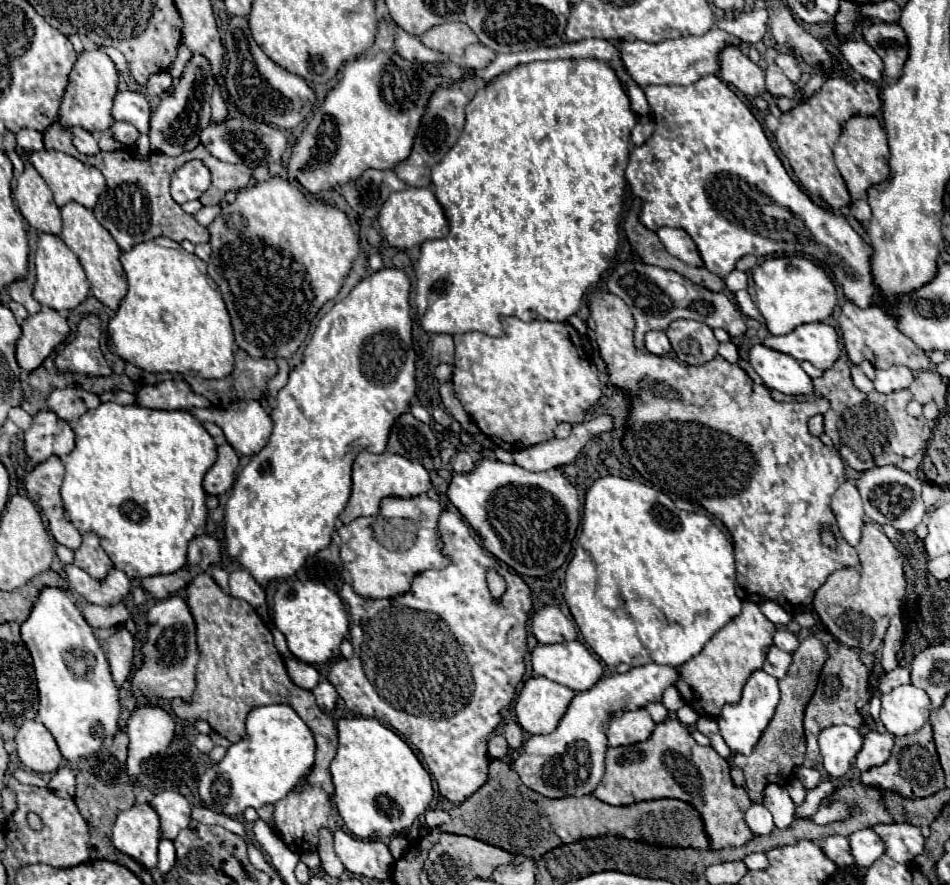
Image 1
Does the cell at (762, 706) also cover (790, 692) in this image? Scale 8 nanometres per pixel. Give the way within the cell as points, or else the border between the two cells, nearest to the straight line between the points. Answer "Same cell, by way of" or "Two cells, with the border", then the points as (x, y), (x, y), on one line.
Two cells, with the border (732, 753), (750, 754), (753, 746), (757, 744), (759, 738), (763, 735), (765, 728), (773, 719), (780, 700), (778, 681)

